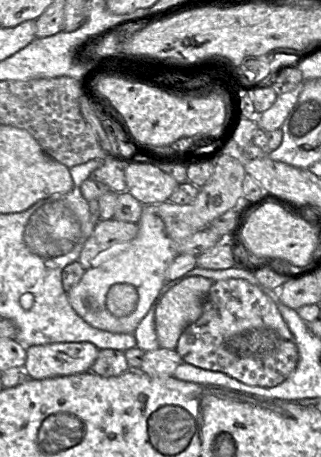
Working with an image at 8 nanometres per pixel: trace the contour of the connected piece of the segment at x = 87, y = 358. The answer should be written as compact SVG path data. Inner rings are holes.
M62 342L34 345L26 349L23 367L27 378L45 379L88 372L97 359L99 349L90 342Z

